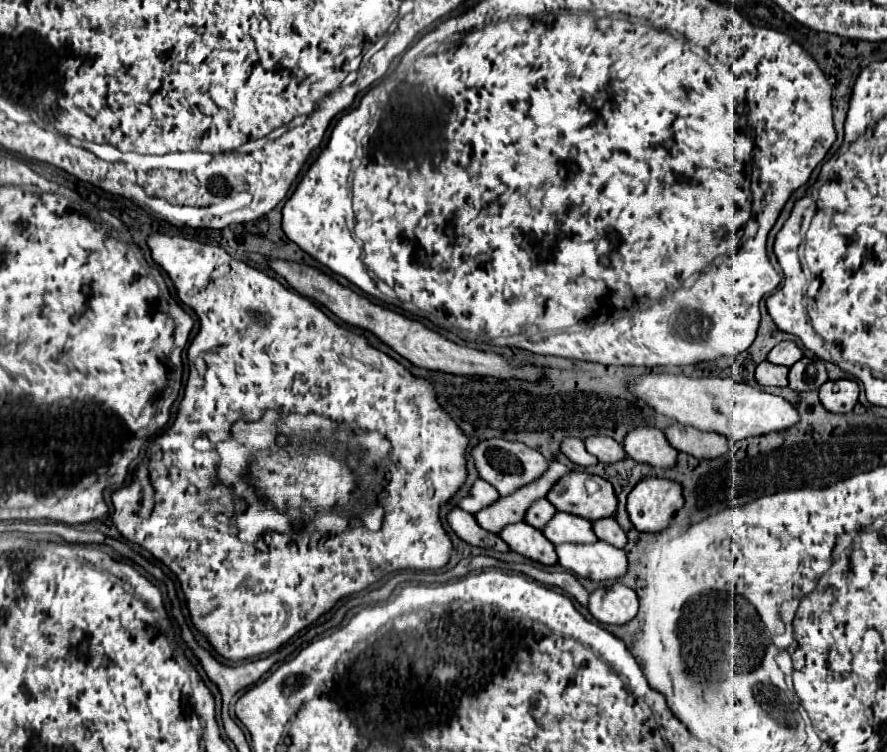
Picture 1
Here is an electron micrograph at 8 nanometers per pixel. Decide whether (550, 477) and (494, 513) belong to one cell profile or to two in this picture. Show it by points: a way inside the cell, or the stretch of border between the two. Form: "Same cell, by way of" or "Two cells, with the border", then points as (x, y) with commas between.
Same cell, by way of (524, 502)

